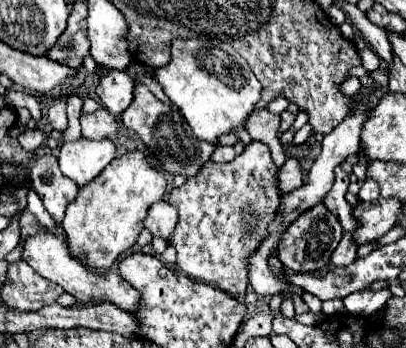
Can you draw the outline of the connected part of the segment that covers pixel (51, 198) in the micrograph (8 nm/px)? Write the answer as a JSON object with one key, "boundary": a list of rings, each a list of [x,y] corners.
{"boundary":[[[44,155],[36,159],[30,169],[30,179],[32,187],[44,201],[46,211],[52,215],[56,225],[62,225],[64,209],[70,201],[74,201],[78,185],[62,175],[62,171],[58,169],[58,157],[54,155]]]}

